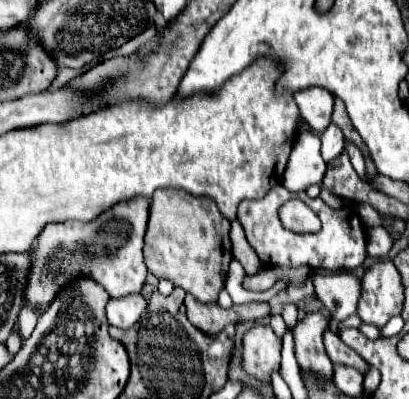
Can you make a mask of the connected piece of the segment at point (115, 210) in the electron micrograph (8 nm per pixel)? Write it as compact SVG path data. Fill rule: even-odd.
M136 197L112 205L90 223L80 221L48 223L30 249L32 269L24 287L26 305L32 305L40 313L44 313L50 307L50 303L58 297L58 293L80 273L94 279L112 297L142 291L142 285L148 275L142 257L148 209L150 209L148 199Z

